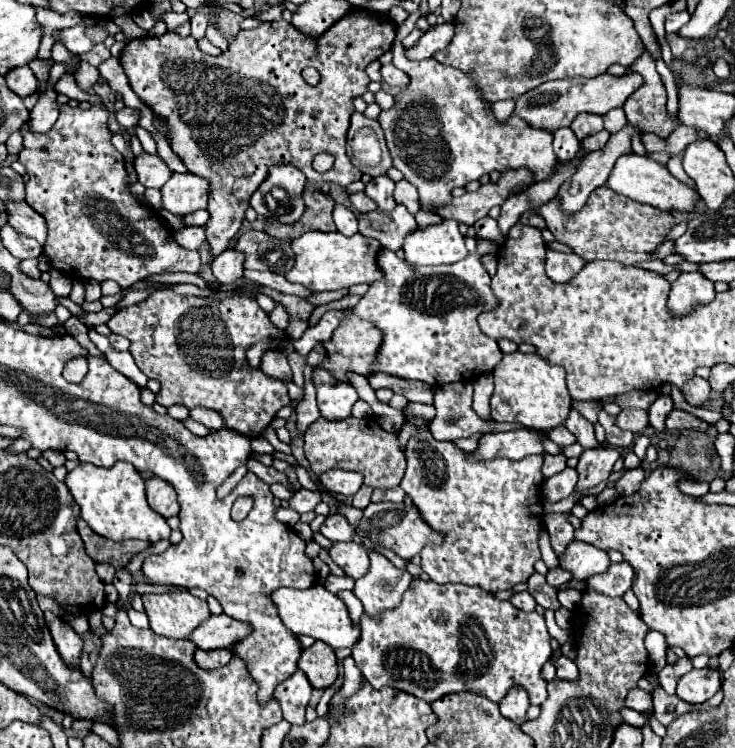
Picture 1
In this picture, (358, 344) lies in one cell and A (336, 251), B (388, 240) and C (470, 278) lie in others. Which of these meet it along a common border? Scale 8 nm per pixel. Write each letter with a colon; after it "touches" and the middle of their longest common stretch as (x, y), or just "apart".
A: apart
B: apart
C: touches (367, 321)

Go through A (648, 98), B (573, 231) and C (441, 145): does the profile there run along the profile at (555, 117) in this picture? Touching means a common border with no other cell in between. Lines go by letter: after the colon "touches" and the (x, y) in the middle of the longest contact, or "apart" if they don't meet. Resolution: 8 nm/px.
A: touches (639, 88)
B: apart
C: touches (531, 124)

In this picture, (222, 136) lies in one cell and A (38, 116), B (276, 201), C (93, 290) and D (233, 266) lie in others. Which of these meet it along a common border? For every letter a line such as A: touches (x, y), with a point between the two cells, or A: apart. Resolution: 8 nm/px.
A: apart
B: touches (267, 174)
C: apart
D: touches (221, 252)

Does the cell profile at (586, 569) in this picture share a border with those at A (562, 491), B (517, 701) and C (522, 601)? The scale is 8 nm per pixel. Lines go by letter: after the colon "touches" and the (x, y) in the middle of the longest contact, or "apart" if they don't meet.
A: apart
B: apart
C: apart

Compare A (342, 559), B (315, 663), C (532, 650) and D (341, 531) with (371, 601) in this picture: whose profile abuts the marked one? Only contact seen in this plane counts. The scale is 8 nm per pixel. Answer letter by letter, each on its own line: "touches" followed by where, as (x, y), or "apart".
A: touches (367, 570)
B: apart
C: touches (392, 607)
D: apart

